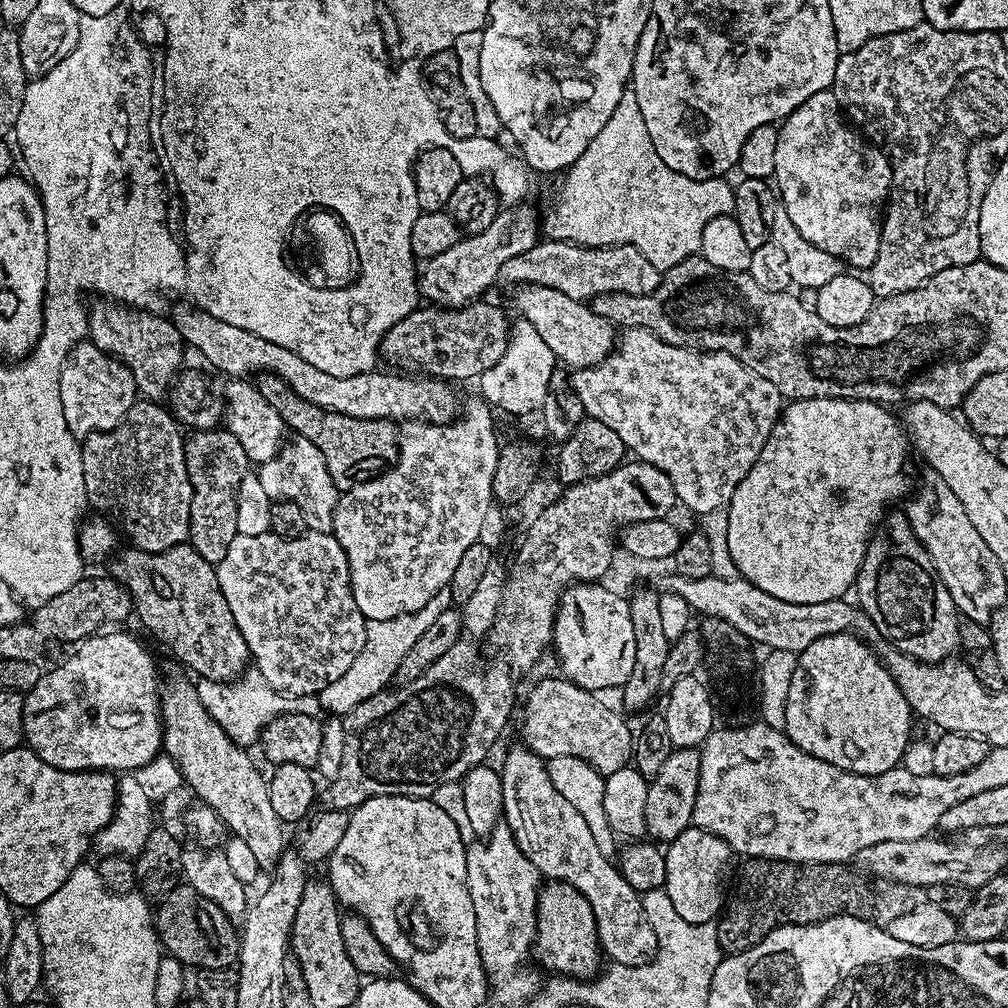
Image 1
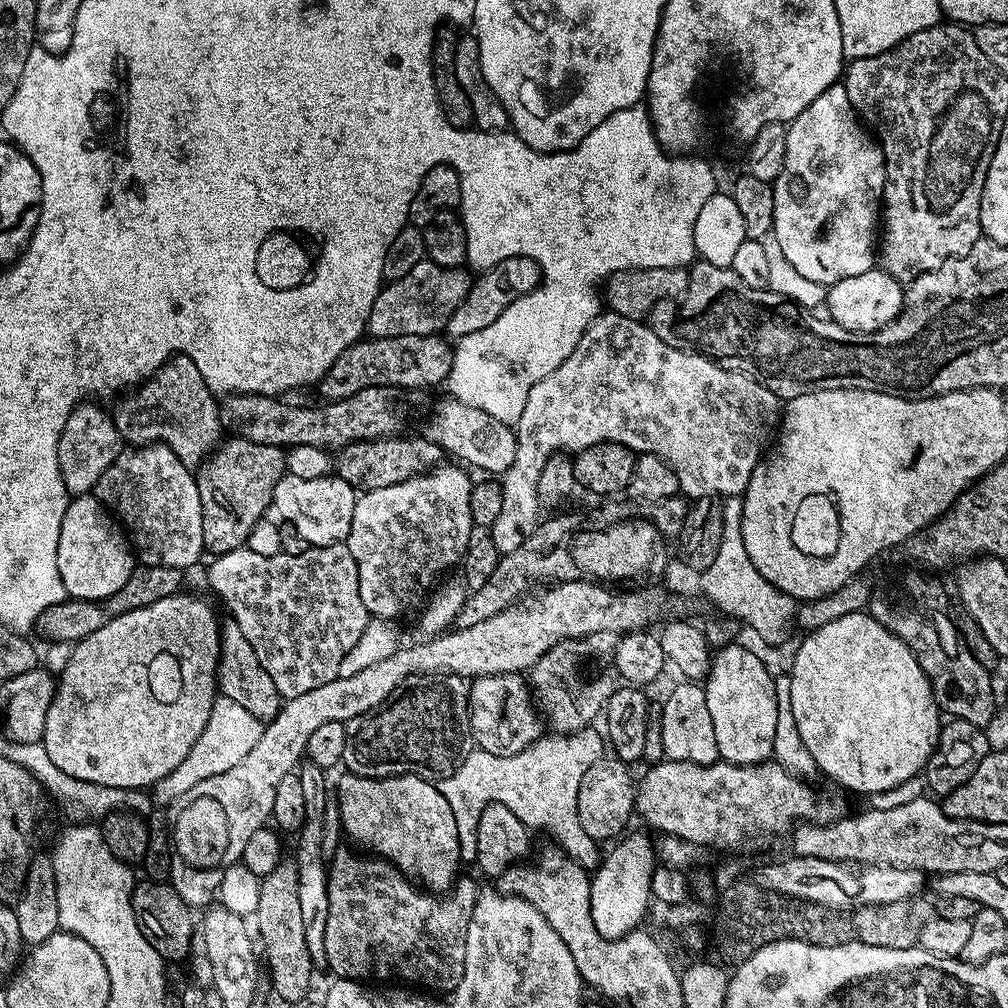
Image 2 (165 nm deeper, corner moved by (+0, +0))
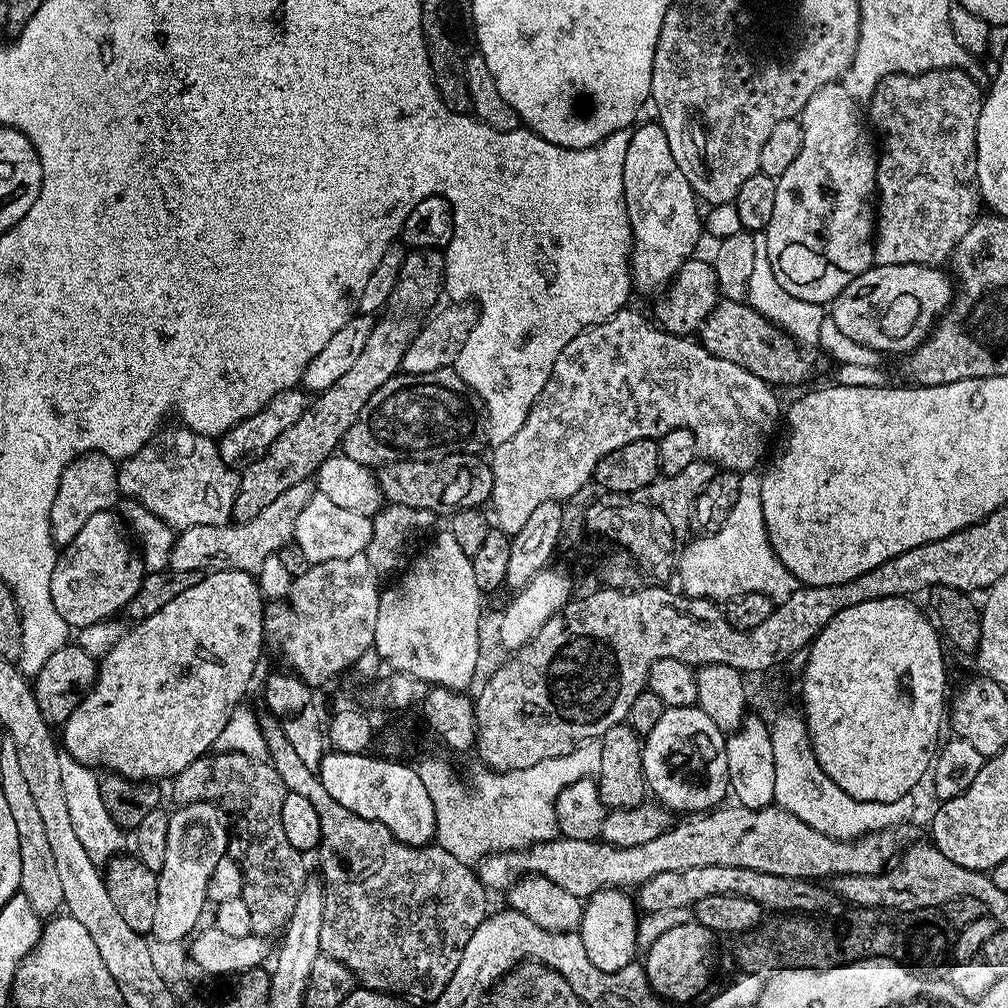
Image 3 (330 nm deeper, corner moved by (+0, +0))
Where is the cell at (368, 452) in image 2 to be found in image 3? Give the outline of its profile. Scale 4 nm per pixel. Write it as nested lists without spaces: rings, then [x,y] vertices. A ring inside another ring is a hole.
[[[455,452],[440,460],[395,460],[379,465],[376,481],[388,504],[414,506],[440,514],[443,508],[479,509],[492,499],[492,466],[470,452]]]

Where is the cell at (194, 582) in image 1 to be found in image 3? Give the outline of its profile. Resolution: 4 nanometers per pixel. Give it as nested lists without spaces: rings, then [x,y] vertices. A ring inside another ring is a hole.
[[[270,714],[261,715],[260,729],[262,730],[262,738],[266,738],[268,760],[274,766],[274,770],[278,770],[278,778],[282,778],[282,782],[289,792],[302,794],[302,798],[307,798],[310,806],[314,806],[315,812],[318,813],[318,822],[320,823],[318,855],[320,855],[321,868],[319,868],[319,871],[324,878],[321,953],[334,958],[334,962],[342,962],[342,966],[350,969],[353,977],[365,988],[375,992],[387,992],[401,998],[413,996],[414,999],[425,1000],[425,1002],[437,1000],[442,994],[442,990],[446,990],[446,982],[450,982],[450,978],[454,978],[454,970],[458,970],[458,962],[462,962],[462,950],[466,950],[466,942],[470,942],[470,934],[474,934],[474,930],[478,930],[478,926],[490,912],[490,907],[488,908],[489,893],[484,885],[481,884],[477,873],[469,865],[458,862],[458,858],[454,858],[454,854],[446,854],[446,850],[442,850],[439,846],[412,848],[409,844],[403,844],[401,840],[394,838],[394,834],[390,834],[390,830],[386,830],[386,826],[382,826],[382,822],[367,820],[350,810],[346,810],[346,806],[342,806],[342,802],[338,802],[338,798],[330,798],[330,794],[326,794],[326,786],[322,786],[319,775],[316,772],[310,771],[298,759],[298,753],[292,749],[290,741],[288,741],[286,734],[282,731],[282,726],[274,717]]]

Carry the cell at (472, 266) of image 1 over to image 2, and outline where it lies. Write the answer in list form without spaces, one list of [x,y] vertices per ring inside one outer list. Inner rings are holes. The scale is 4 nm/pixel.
[[[425,258],[406,274],[406,278],[385,283],[370,310],[367,335],[375,339],[437,335],[472,289],[473,277],[468,277],[464,271],[463,267],[443,268]]]

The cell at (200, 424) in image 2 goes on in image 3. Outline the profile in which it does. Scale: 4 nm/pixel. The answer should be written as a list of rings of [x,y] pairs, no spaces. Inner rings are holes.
[[[176,426],[168,440],[168,456],[144,455],[130,456],[117,467],[116,477],[121,497],[144,504],[146,510],[152,511],[173,530],[183,530],[190,526],[218,526],[233,519],[232,507],[234,498],[240,493],[240,477],[220,456],[220,445],[213,437]]]

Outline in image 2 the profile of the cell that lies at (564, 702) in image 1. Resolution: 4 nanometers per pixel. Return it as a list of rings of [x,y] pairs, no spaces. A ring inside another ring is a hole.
[[[503,672],[500,676],[477,676],[471,681],[468,689],[468,725],[472,728],[472,739],[479,751],[509,756],[526,750],[542,735],[539,719],[529,681],[523,675]]]

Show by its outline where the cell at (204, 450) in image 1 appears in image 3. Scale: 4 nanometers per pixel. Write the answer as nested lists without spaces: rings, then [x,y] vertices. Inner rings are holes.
[[[434,248],[405,251],[400,281],[388,299],[388,317],[373,323],[370,338],[366,340],[366,346],[362,354],[358,354],[354,366],[350,366],[349,372],[342,374],[334,386],[319,393],[309,403],[302,418],[290,426],[290,430],[278,434],[276,441],[264,451],[263,458],[251,461],[239,473],[240,493],[234,498],[232,507],[236,524],[245,524],[250,522],[250,518],[258,518],[259,512],[266,510],[274,498],[286,494],[290,486],[298,486],[298,482],[315,477],[324,459],[343,445],[346,430],[354,426],[358,414],[362,414],[362,406],[370,402],[370,394],[374,394],[378,386],[401,371],[400,363],[410,342],[420,332],[422,317],[437,307],[436,299],[443,288],[446,288],[443,251]]]

